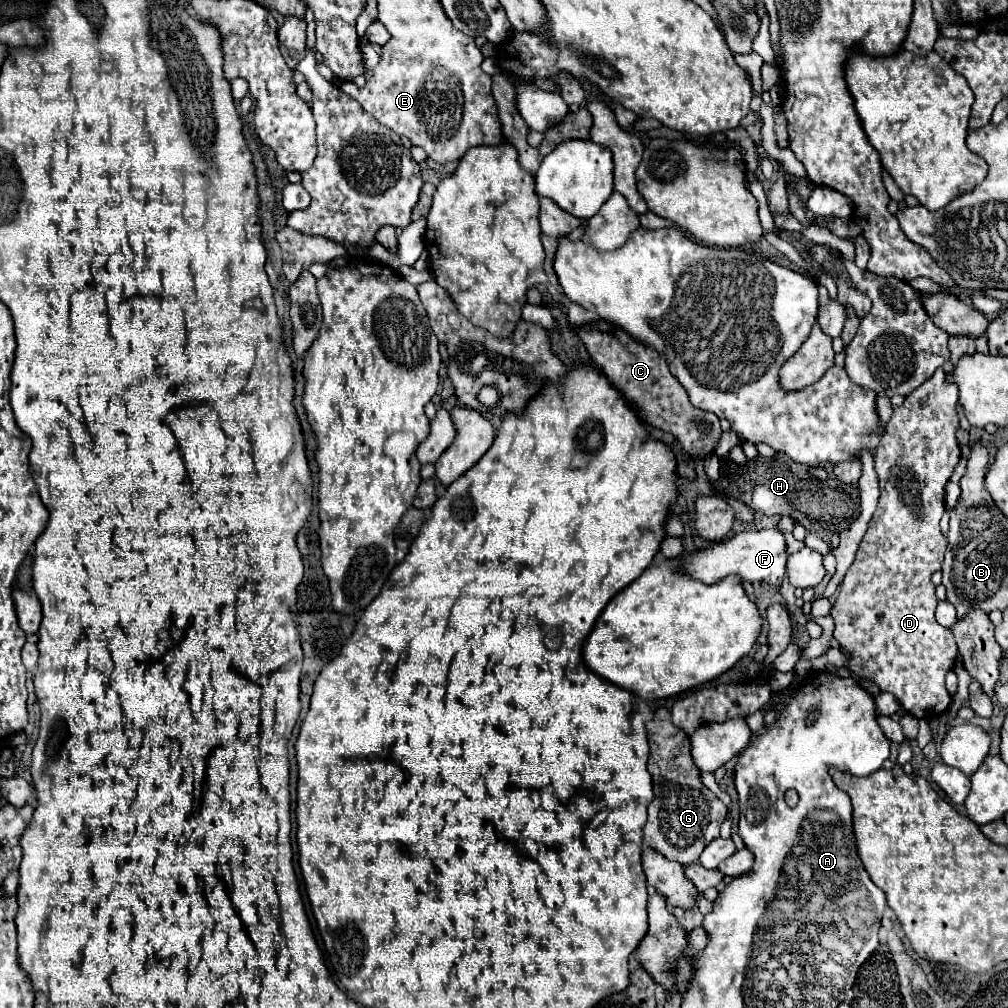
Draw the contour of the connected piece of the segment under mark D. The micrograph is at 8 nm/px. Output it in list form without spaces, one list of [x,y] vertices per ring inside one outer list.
[[[939,367],[929,381],[915,389],[915,393],[907,395],[901,407],[895,407],[879,451],[875,451],[875,471],[881,489],[879,505],[831,609],[835,619],[833,637],[839,641],[841,651],[849,655],[849,675],[875,681],[881,691],[895,695],[895,699],[917,719],[937,719],[949,709],[951,695],[945,689],[945,675],[953,669],[959,655],[951,629],[941,627],[935,621],[937,597],[935,585],[931,583],[931,575],[941,569],[943,553],[947,549],[947,537],[939,529],[939,519],[945,511],[945,483],[961,455],[955,437],[959,427],[955,411],[957,399],[957,385],[949,383],[945,369]]]

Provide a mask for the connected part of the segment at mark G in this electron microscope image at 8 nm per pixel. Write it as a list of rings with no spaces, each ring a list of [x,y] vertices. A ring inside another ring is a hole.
[[[659,707],[653,715],[651,721],[647,721],[647,735],[649,735],[649,761],[647,761],[647,769],[653,777],[653,791],[655,797],[649,805],[649,821],[643,827],[643,843],[653,847],[655,851],[663,853],[667,859],[677,861],[681,865],[691,865],[699,861],[701,851],[719,837],[719,827],[727,815],[727,807],[723,805],[723,801],[701,783],[701,773],[691,757],[691,741],[689,735],[675,727],[671,723],[671,713],[665,707]]]

